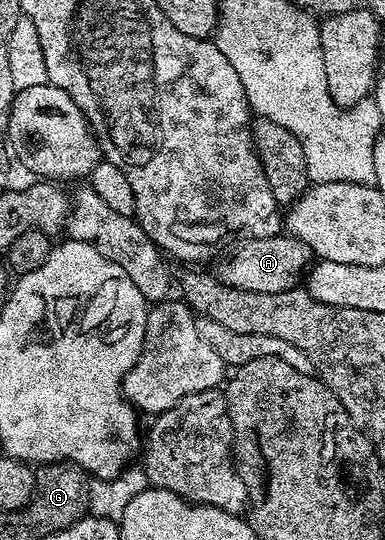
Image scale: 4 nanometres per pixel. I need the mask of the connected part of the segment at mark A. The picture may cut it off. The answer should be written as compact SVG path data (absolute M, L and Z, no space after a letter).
M289 235L244 241L234 251L235 253L216 269L218 280L242 291L257 293L283 293L297 282L294 280L297 279L298 272L300 277L312 261L312 251L307 245Z

